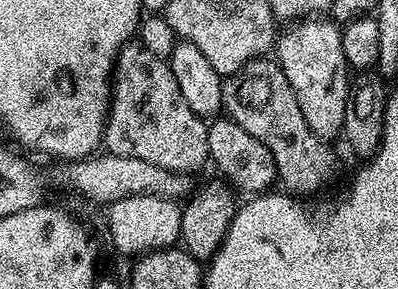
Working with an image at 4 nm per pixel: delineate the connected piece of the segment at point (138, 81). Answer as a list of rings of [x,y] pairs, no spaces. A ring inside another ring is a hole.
[[[139,42],[125,44],[116,56],[116,66],[112,70],[112,98],[108,121],[104,123],[102,144],[113,156],[140,158],[142,162],[185,174],[195,173],[195,168],[202,167],[204,160],[206,164],[209,159],[208,124],[205,117],[194,114],[194,110],[186,106],[182,90],[178,90],[178,78],[174,78],[167,59],[146,50],[146,46]]]

